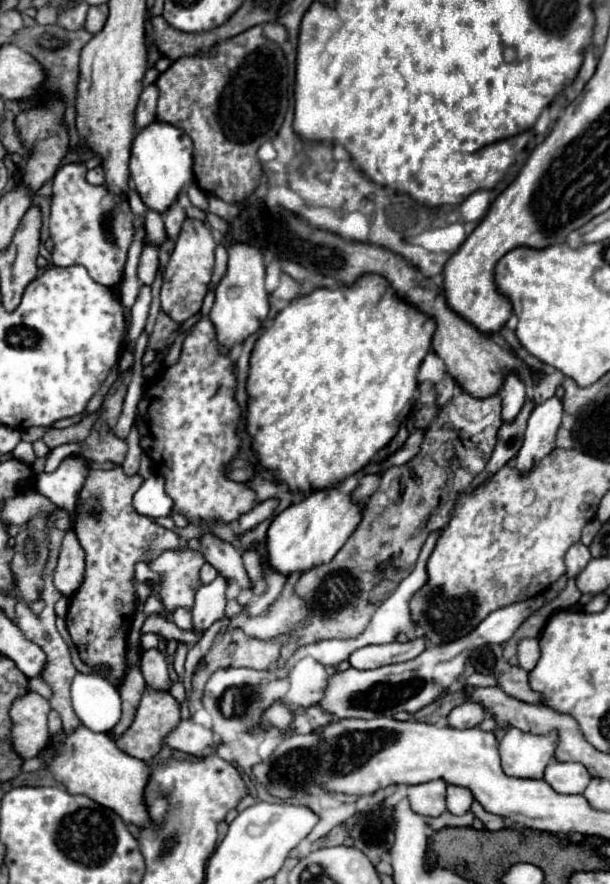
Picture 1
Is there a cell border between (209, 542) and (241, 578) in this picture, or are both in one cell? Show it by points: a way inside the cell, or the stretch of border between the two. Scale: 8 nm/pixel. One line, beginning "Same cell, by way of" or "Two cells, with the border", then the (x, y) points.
Same cell, by way of (224, 561)

